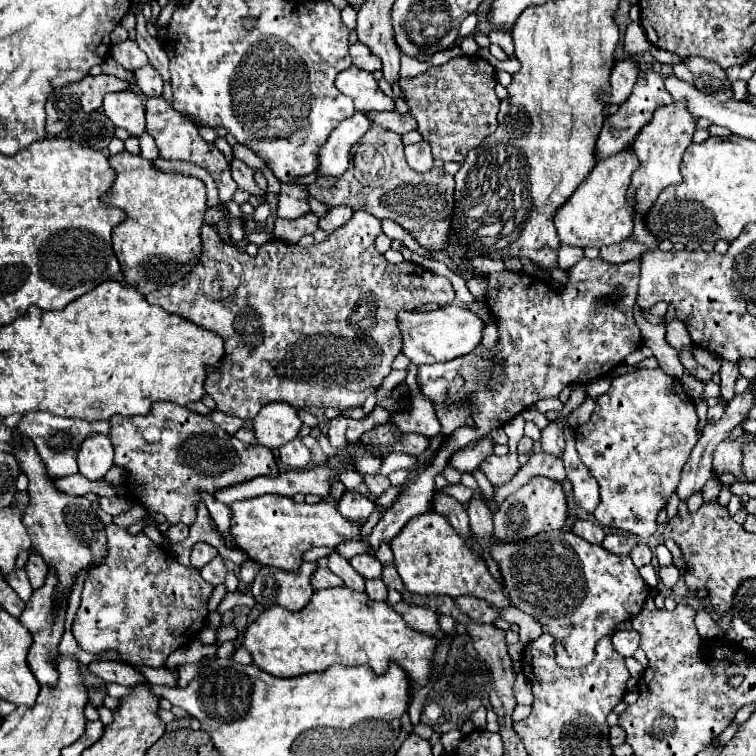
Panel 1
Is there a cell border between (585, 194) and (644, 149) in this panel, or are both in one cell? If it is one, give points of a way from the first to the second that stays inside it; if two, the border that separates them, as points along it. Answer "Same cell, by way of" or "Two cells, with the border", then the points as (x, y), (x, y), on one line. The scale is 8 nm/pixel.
Two cells, with the border (633, 227), (634, 218), (631, 201), (628, 199), (627, 194), (633, 172), (638, 170), (639, 163), (632, 147)

